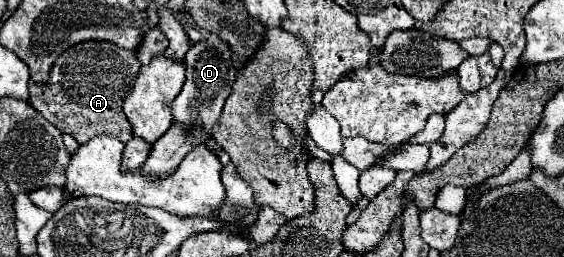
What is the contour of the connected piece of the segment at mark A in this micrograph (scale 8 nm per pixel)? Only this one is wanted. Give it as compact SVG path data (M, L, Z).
M82 41L68 47L56 59L46 83L28 83L30 105L62 133L70 133L80 145L96 135L110 135L128 143L132 139L132 129L122 111L122 103L130 93L138 71L140 63L134 51L120 49L108 41Z

